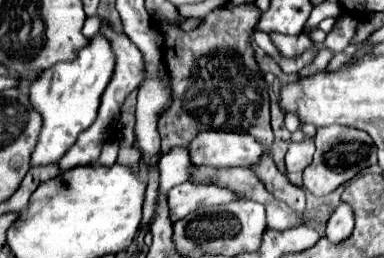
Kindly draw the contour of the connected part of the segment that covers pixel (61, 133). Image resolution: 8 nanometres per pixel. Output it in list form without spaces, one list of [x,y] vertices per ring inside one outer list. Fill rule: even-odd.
[[[96,35],[72,63],[56,63],[48,71],[44,71],[44,75],[40,75],[36,83],[32,83],[28,97],[32,109],[42,115],[42,129],[32,151],[30,167],[56,163],[76,143],[76,137],[96,121],[100,95],[110,81],[112,67],[114,55],[110,51],[110,43],[104,41],[102,35]]]

